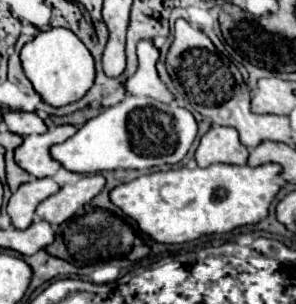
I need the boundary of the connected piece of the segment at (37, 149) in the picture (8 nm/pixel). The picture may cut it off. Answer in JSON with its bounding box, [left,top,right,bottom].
[16,125,78,177]

